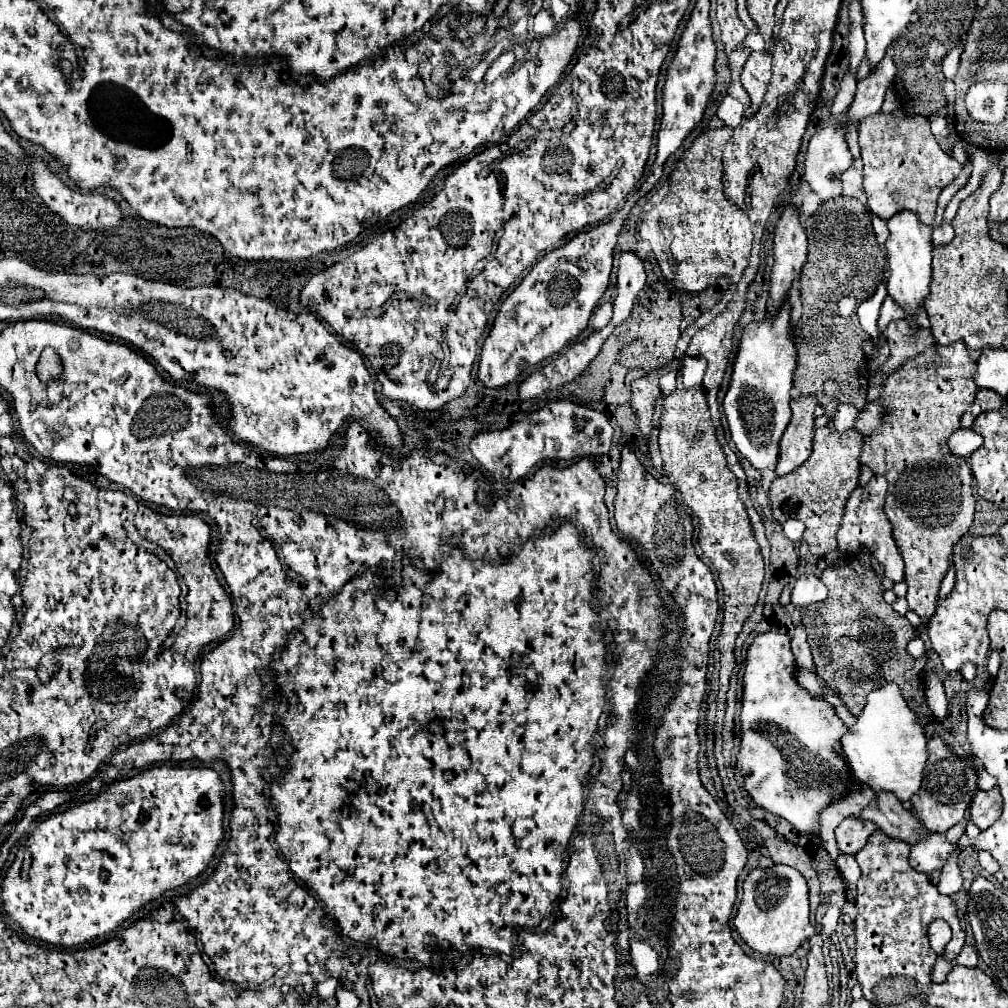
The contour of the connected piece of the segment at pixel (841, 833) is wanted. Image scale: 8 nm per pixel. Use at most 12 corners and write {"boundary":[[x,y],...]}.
{"boundary":[[845,819],[837,829],[841,853],[855,855],[877,827],[871,821]]}

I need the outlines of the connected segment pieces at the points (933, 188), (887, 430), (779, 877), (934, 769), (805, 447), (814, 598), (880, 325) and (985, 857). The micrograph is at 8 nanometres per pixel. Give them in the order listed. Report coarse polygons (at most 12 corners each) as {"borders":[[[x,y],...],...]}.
{"borders":[[[921,115],[861,121],[863,191],[933,225],[963,165]],[[961,341],[897,367],[865,411],[861,463],[885,513],[907,603],[935,611],[975,513],[947,439],[977,397]],[[789,865],[751,869],[733,921],[761,955],[815,935],[807,883]],[[939,737],[913,813],[927,831],[945,833],[963,819],[979,791],[969,761]],[[815,397],[791,401],[775,473],[787,475],[811,455]],[[817,575],[795,581],[791,603],[801,609],[821,603],[827,587]],[[891,297],[883,301],[877,329],[879,333],[897,319],[905,317],[905,309]],[[979,851],[979,865],[987,873],[997,873],[999,863],[987,853]]]}

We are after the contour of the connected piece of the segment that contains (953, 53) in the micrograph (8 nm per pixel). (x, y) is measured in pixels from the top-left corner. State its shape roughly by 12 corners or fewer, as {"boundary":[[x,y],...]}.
{"boundary":[[957,43],[943,59],[943,75],[955,77],[963,45]]}

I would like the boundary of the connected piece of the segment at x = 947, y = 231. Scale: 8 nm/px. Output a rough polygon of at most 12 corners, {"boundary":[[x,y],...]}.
{"boundary":[[941,223],[933,233],[933,245],[945,247],[953,241],[953,227]]}

